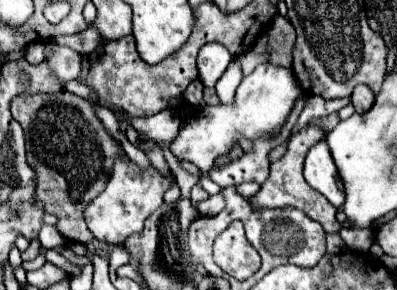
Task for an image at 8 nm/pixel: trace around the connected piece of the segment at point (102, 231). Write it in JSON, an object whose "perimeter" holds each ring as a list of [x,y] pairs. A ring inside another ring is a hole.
{"perimeter":[[[116,160],[114,172],[108,180],[108,186],[102,194],[98,194],[84,210],[84,218],[88,224],[88,230],[104,244],[116,246],[122,244],[130,234],[142,232],[144,220],[162,206],[162,196],[170,188],[172,180],[160,176],[156,168],[140,170],[132,160]]]}

